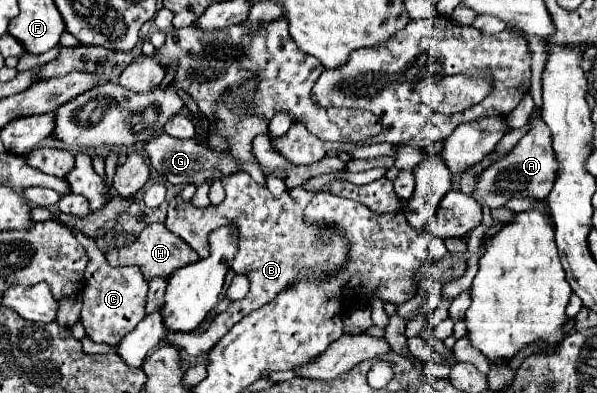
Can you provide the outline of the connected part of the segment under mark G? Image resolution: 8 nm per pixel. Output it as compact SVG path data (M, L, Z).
M153 137L145 143L143 155L145 155L147 163L151 165L151 169L155 169L159 175L163 175L169 183L173 183L173 185L189 185L189 183L199 185L203 179L213 175L217 161L221 161L229 153L217 155L213 149L201 147L195 139L179 141L179 139L173 139L173 137Z

